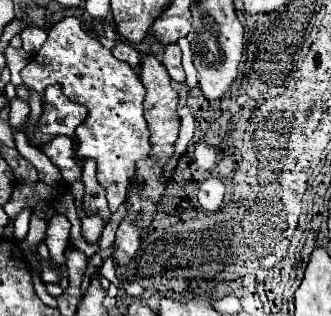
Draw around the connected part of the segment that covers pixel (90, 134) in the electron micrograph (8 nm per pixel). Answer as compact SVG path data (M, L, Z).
M66 17L48 31L48 39L38 51L38 61L32 59L22 69L20 75L22 75L22 85L16 87L18 99L28 101L32 91L44 95L46 87L62 85L62 91L70 101L80 103L88 109L88 117L84 119L84 123L78 125L74 139L58 135L42 145L42 153L60 169L66 187L74 195L74 203L82 221L82 237L90 245L98 243L106 223L98 213L84 211L82 161L84 159L96 161L98 183L106 189L108 207L114 213L122 205L126 189L136 175L136 163L148 159L150 155L150 129L142 113L144 85L140 81L140 75L138 71L134 71L132 65L116 59L96 39L88 37L82 31L80 21L76 17Z

